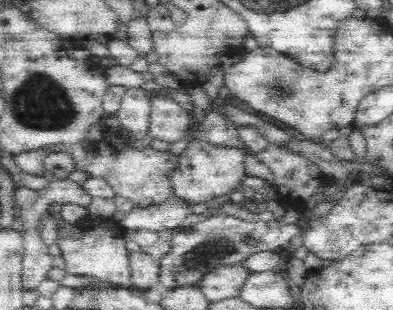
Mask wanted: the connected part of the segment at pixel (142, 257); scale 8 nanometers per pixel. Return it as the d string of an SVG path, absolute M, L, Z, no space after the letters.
M145 249L133 250L129 254L132 289L151 290L159 287L160 259L155 259Z

